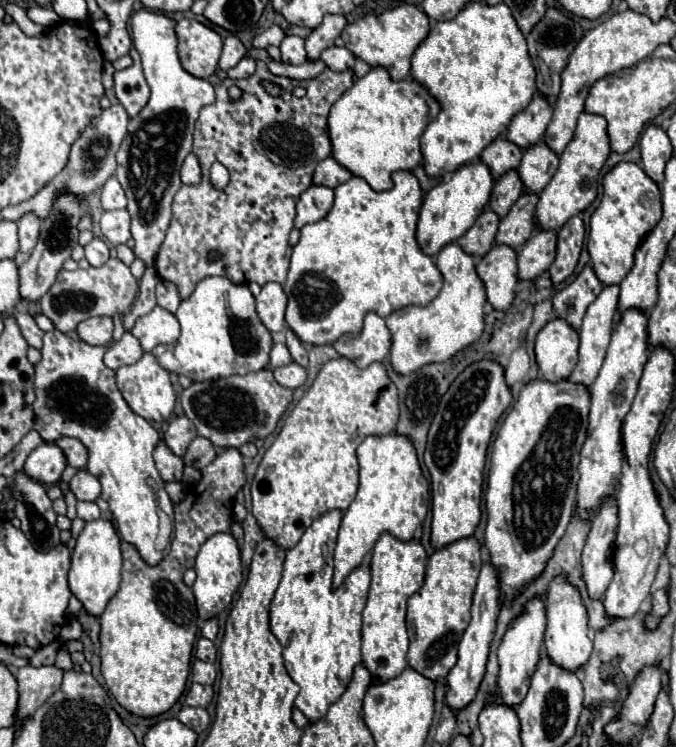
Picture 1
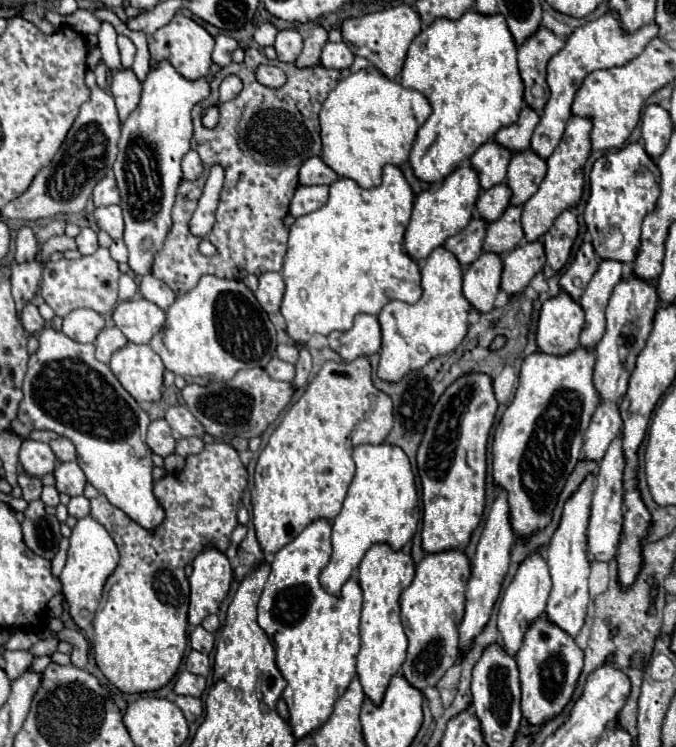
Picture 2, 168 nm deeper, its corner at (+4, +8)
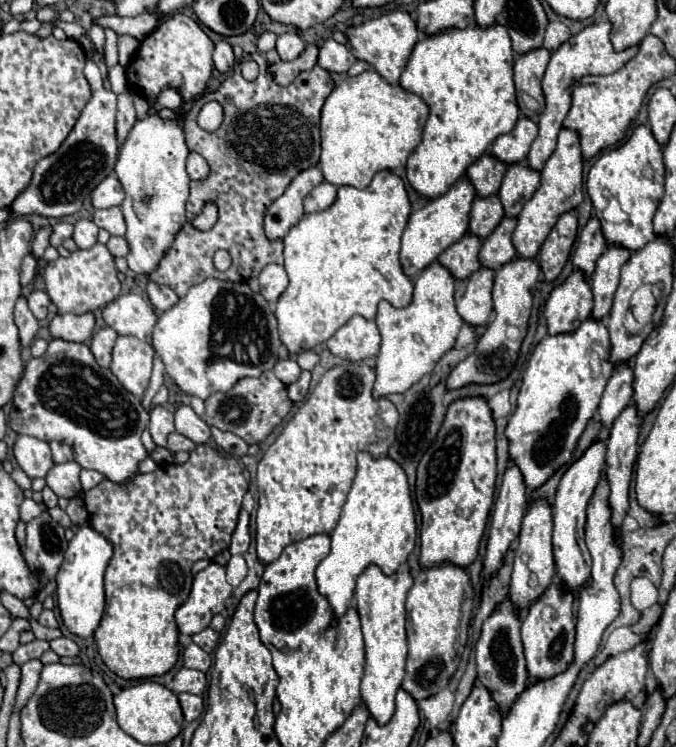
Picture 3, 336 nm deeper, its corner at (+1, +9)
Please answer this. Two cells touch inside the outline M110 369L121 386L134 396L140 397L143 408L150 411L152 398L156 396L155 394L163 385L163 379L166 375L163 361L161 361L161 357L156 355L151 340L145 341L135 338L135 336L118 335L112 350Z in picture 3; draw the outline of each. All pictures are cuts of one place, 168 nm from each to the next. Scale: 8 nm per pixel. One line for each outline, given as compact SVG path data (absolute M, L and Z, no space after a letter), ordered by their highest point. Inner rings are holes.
M118 335L112 350L110 369L125 390L141 398L149 384L155 356L151 340Z
M156 355L153 359L153 368L149 384L147 385L145 393L143 393L141 397L142 405L145 410L150 411L150 408L152 408L152 398L156 396L155 394L163 385L163 379L165 375L166 371L164 368L163 361L161 361L161 357Z

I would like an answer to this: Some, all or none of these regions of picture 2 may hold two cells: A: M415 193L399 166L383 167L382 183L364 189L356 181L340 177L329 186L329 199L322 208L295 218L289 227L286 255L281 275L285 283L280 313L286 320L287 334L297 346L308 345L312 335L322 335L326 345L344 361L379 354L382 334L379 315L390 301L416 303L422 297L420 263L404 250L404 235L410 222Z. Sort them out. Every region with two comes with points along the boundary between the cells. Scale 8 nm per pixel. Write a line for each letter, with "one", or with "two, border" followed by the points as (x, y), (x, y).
A: two, border (376, 316), (368, 312), (359, 312), (347, 330), (333, 330), (325, 338)

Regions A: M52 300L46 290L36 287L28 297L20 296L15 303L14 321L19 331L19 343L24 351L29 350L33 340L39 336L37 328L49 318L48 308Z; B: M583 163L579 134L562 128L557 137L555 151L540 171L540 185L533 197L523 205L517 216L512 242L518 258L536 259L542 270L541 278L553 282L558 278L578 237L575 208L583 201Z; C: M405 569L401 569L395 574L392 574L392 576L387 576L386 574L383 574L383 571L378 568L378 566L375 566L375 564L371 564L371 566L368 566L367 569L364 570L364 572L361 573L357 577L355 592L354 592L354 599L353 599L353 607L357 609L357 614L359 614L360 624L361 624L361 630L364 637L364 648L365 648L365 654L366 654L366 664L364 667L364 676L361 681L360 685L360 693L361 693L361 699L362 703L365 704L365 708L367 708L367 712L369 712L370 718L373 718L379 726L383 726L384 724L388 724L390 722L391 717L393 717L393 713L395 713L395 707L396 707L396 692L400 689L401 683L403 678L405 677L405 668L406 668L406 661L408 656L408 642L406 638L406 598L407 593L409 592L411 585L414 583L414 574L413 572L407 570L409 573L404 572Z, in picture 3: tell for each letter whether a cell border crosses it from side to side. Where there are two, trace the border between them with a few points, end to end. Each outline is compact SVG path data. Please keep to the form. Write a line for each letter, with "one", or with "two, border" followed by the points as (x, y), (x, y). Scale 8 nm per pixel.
A: two, border (26, 297), (28, 309), (42, 322)
B: two, border (574, 212), (572, 210), (566, 211), (556, 220), (540, 245), (536, 258)
C: one

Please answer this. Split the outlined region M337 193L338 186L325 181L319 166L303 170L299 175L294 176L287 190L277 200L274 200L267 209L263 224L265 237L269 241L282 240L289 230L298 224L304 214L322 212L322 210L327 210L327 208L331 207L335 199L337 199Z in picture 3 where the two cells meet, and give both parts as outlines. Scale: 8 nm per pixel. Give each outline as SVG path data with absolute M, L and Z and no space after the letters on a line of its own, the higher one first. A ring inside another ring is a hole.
M319 166L303 170L294 176L289 187L274 200L264 216L263 229L269 241L282 240L298 224L305 213L304 200L315 186L325 181Z
M326 181L321 182L306 196L304 200L305 213L310 214L327 210L337 199L337 193L338 186Z

